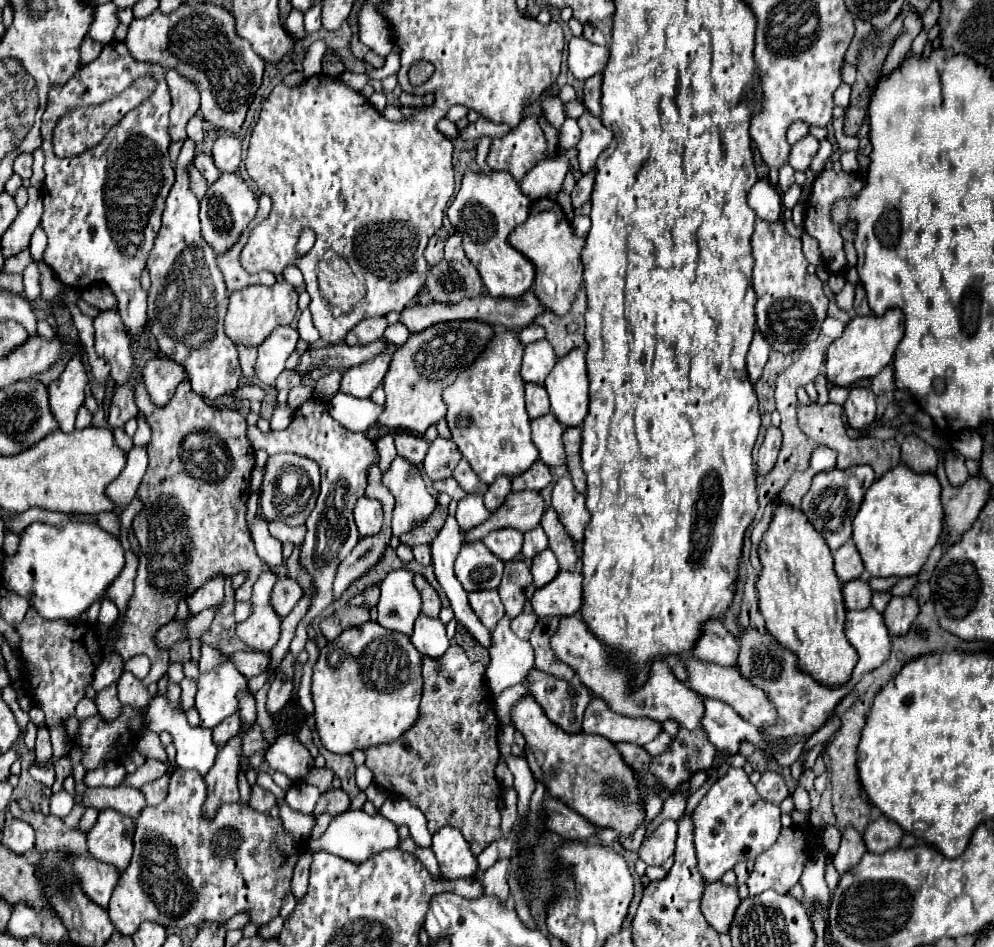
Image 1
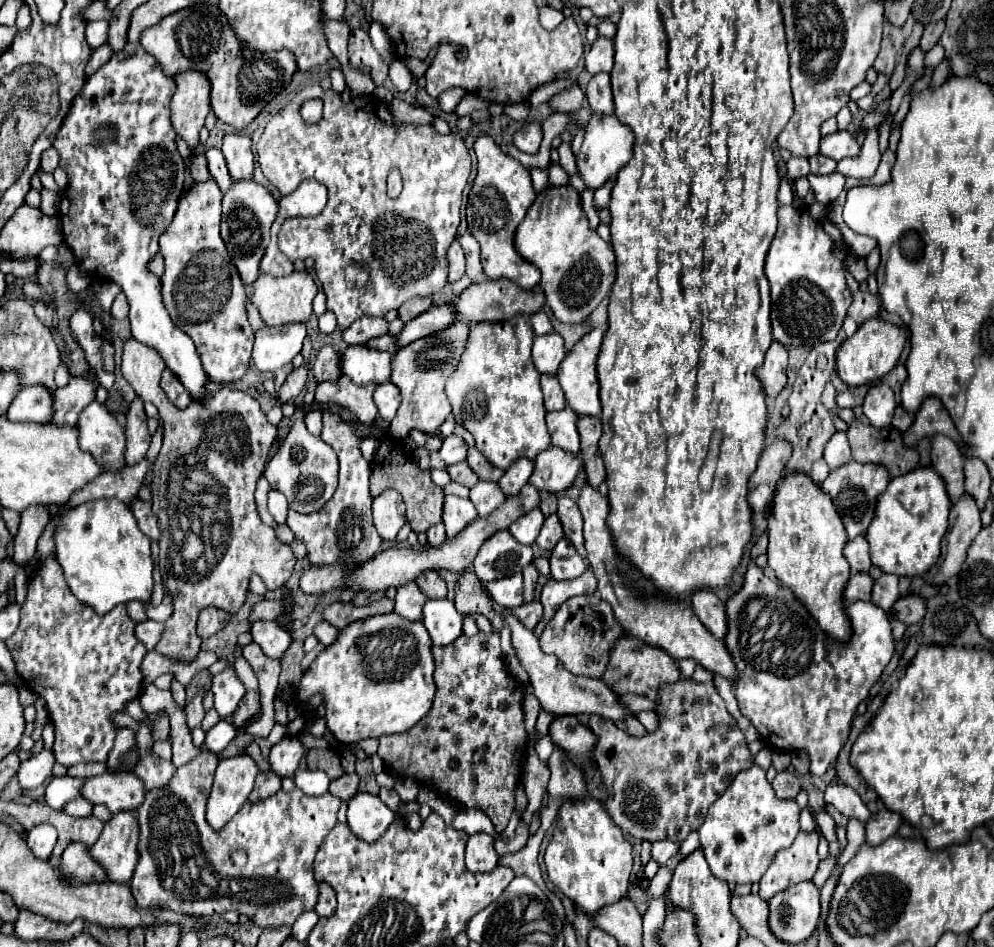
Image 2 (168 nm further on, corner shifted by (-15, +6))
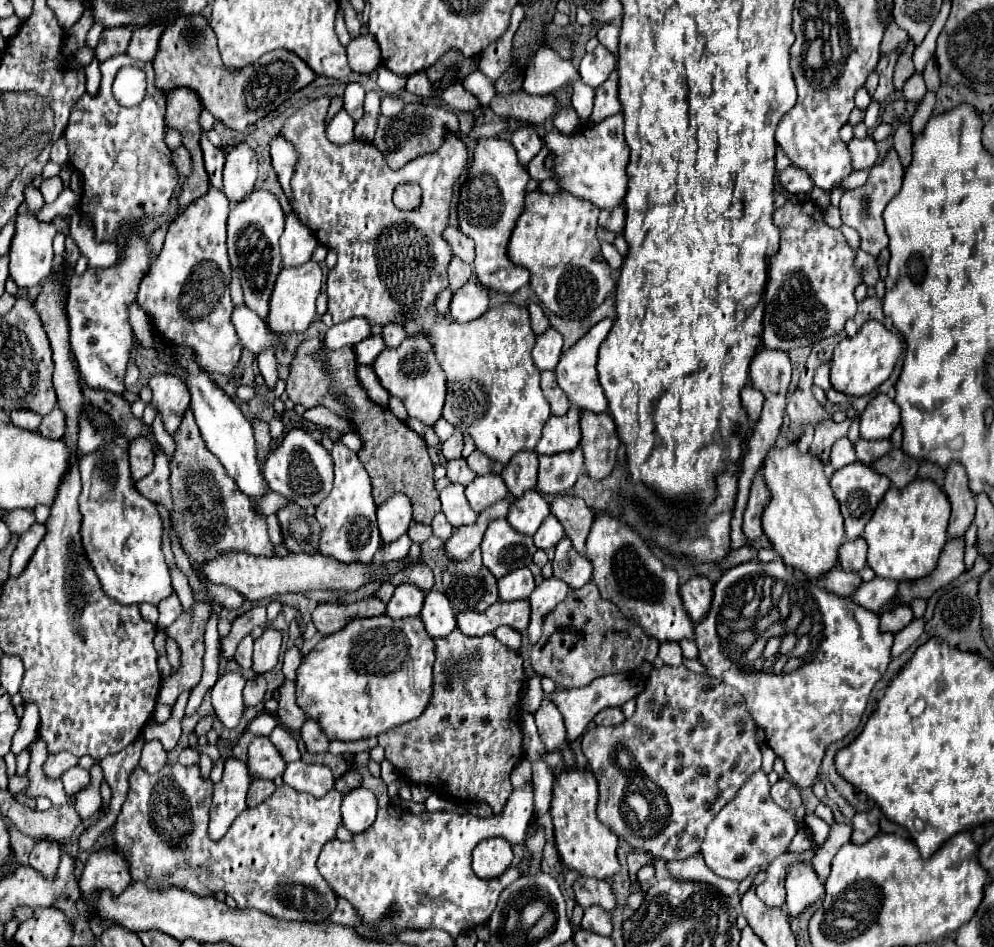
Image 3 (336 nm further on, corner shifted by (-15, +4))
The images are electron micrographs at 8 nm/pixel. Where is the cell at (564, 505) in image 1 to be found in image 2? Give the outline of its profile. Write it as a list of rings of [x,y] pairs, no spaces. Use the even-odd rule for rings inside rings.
[[[585,484],[577,504],[585,520],[587,564],[597,578],[597,592],[605,602],[613,606],[615,618],[623,624],[623,628],[643,642],[667,650],[671,658],[693,658],[709,672],[719,672],[733,684],[737,678],[737,668],[731,660],[731,654],[719,638],[701,626],[699,618],[695,618],[695,612],[691,610],[691,604],[683,602],[683,606],[675,606],[675,602],[663,602],[663,598],[651,590],[651,582],[647,582],[647,578],[639,578],[639,570],[635,570],[631,562],[621,560],[621,554],[613,544],[611,530],[607,530],[607,514],[611,512],[609,500]]]

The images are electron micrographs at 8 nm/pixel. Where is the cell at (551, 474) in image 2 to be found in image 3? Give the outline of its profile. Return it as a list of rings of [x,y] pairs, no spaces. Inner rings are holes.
[[[581,448],[551,456],[539,456],[539,478],[535,488],[543,496],[563,494],[573,488],[581,472],[583,472]]]

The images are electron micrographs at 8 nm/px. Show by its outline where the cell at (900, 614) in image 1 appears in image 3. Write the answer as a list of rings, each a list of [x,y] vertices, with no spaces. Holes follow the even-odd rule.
[[[895,606],[881,614],[881,630],[899,632],[913,620],[913,610],[909,606]]]

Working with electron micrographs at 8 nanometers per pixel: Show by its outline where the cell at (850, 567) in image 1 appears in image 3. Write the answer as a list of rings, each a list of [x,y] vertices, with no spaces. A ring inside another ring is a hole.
[[[863,538],[845,542],[839,548],[839,564],[843,570],[859,572],[865,566],[865,556],[867,556],[867,542]]]

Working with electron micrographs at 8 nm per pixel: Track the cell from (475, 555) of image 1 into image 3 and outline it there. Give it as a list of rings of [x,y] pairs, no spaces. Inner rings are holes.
[[[493,520],[483,536],[481,552],[483,566],[495,578],[501,578],[517,568],[529,566],[537,548],[531,536],[515,532],[507,520]]]

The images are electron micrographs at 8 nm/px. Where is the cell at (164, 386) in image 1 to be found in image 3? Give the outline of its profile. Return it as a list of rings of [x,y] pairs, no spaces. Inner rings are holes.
[[[155,374],[149,380],[153,390],[151,404],[157,414],[161,414],[165,430],[173,434],[183,418],[183,412],[189,408],[189,392],[181,378],[175,374]]]

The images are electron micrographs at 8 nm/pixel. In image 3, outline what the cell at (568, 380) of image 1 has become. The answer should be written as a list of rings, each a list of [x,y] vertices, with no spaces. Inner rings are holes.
[[[605,318],[599,324],[595,324],[591,328],[591,332],[587,332],[587,336],[583,336],[583,340],[579,340],[579,344],[575,344],[575,348],[567,350],[557,368],[555,368],[555,376],[557,376],[557,384],[561,386],[561,390],[567,394],[569,402],[573,402],[579,410],[589,410],[589,412],[605,412],[607,410],[607,398],[603,396],[603,390],[599,388],[599,380],[597,380],[597,350],[601,346],[601,342],[605,340],[607,332],[611,330],[613,320]]]

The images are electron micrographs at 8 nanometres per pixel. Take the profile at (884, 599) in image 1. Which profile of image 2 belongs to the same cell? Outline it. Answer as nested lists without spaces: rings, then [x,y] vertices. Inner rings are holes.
[[[883,574],[881,578],[875,580],[873,590],[871,590],[871,602],[885,612],[891,610],[891,606],[899,598],[899,576],[895,574]]]

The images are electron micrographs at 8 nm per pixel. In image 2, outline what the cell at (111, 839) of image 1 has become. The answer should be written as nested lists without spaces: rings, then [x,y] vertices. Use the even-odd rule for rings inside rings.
[[[133,812],[113,814],[89,854],[111,882],[129,882],[137,866],[139,824]]]

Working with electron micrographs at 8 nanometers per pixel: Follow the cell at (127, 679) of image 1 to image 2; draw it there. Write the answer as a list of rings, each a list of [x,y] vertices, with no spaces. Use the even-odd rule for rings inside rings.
[[[139,724],[139,734],[137,734],[137,744],[139,744],[139,760],[133,768],[135,776],[143,780],[145,790],[153,790],[159,786],[165,786],[171,776],[175,774],[175,766],[163,758],[159,758],[151,748],[149,740],[153,740],[151,730],[145,724]]]

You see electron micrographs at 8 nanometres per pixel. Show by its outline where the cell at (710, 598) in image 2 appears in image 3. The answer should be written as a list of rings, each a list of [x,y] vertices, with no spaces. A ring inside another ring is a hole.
[[[695,576],[681,586],[681,596],[683,596],[683,606],[687,608],[687,614],[691,616],[691,620],[699,624],[711,610],[713,584],[707,578]]]

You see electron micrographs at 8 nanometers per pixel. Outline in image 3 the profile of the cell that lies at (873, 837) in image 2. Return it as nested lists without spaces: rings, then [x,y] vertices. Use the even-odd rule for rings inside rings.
[[[857,812],[853,818],[853,836],[851,842],[855,844],[863,844],[867,840],[871,840],[873,836],[879,834],[879,822],[871,822],[867,812]]]

